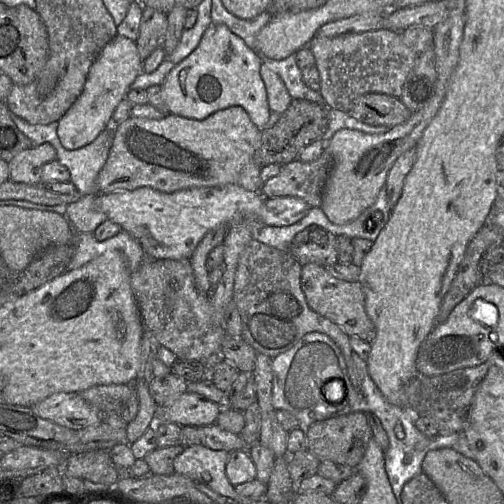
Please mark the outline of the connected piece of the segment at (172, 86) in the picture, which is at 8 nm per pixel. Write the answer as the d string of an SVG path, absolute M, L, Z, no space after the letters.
M211 23L202 36L198 47L168 73L161 85L163 98L170 113L197 120L205 119L217 111L232 106L240 106L248 113L251 121L258 128L264 130L270 118L271 110L266 87L260 73L262 64L261 55L254 48L249 47L225 24Z

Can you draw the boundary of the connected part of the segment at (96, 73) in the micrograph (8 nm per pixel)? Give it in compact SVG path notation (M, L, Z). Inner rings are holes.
M117 35L102 48L90 69L81 95L58 120L57 134L64 148L74 150L84 147L109 126L116 107L126 97L136 77L143 72L143 63L136 41L127 37Z

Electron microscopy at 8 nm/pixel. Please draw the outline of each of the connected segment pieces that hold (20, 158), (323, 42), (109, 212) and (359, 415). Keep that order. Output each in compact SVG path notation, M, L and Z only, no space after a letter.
M49 143L19 152L9 164L9 180L28 185L42 183L42 169L45 164L56 160L56 150Z
M389 29L348 33L337 37L315 35L308 47L315 56L322 95L328 108L348 111L352 102L367 93L401 96L402 86L418 57L401 39L400 31Z
M228 184L224 186L214 186L214 187L194 187L179 190L172 193L166 193L159 190L156 190L151 187L140 187L134 190L128 191L115 191L111 193L102 193L97 197L97 209L102 211L107 219L119 224L122 228L122 231L128 232L132 235L141 245L142 249L144 250L146 256L150 259L174 259L174 260L181 260L188 258L190 259L194 250L196 249L197 245L203 239L207 232L210 230L220 226L220 225L231 225L234 221L243 219L246 221L250 221L253 225L253 238L254 232L258 230L260 227L265 226L261 223L261 209L264 207L266 197L262 194L262 192L252 192L242 188L240 185L237 184Z
M356 411L345 415L316 421L306 430L308 450L321 460L331 460L352 468L361 462L368 443L373 438L365 412Z

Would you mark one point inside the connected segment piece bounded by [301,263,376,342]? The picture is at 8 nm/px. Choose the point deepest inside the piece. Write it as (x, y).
(343, 302)

